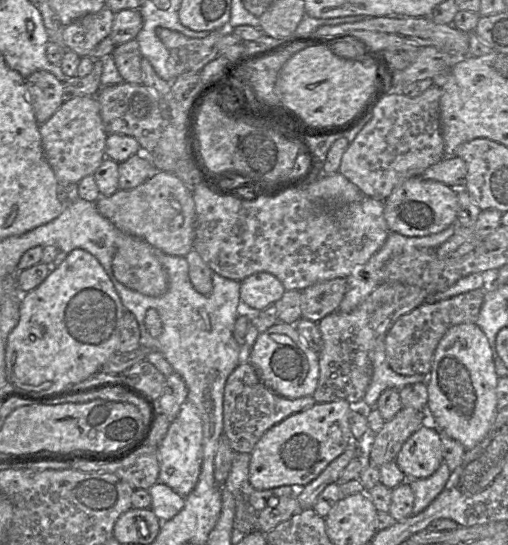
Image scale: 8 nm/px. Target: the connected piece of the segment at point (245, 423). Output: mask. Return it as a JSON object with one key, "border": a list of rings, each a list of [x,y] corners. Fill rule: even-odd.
{"border":[[[250,362],[239,364],[228,376],[224,388],[223,435],[235,453],[250,454],[262,435],[287,417],[311,408],[316,404],[312,396],[296,399],[282,397],[260,380]]]}

